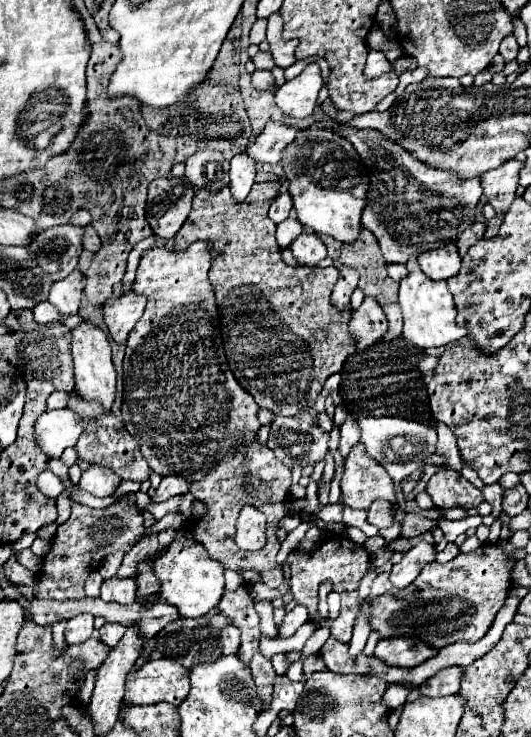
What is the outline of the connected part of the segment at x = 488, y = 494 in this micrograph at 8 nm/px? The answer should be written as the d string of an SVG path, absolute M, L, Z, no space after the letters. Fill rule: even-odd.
M495 482L495 484L489 484L489 486L483 486L483 498L493 506L493 516L497 518L499 512L501 512L501 496L503 496L503 488Z

